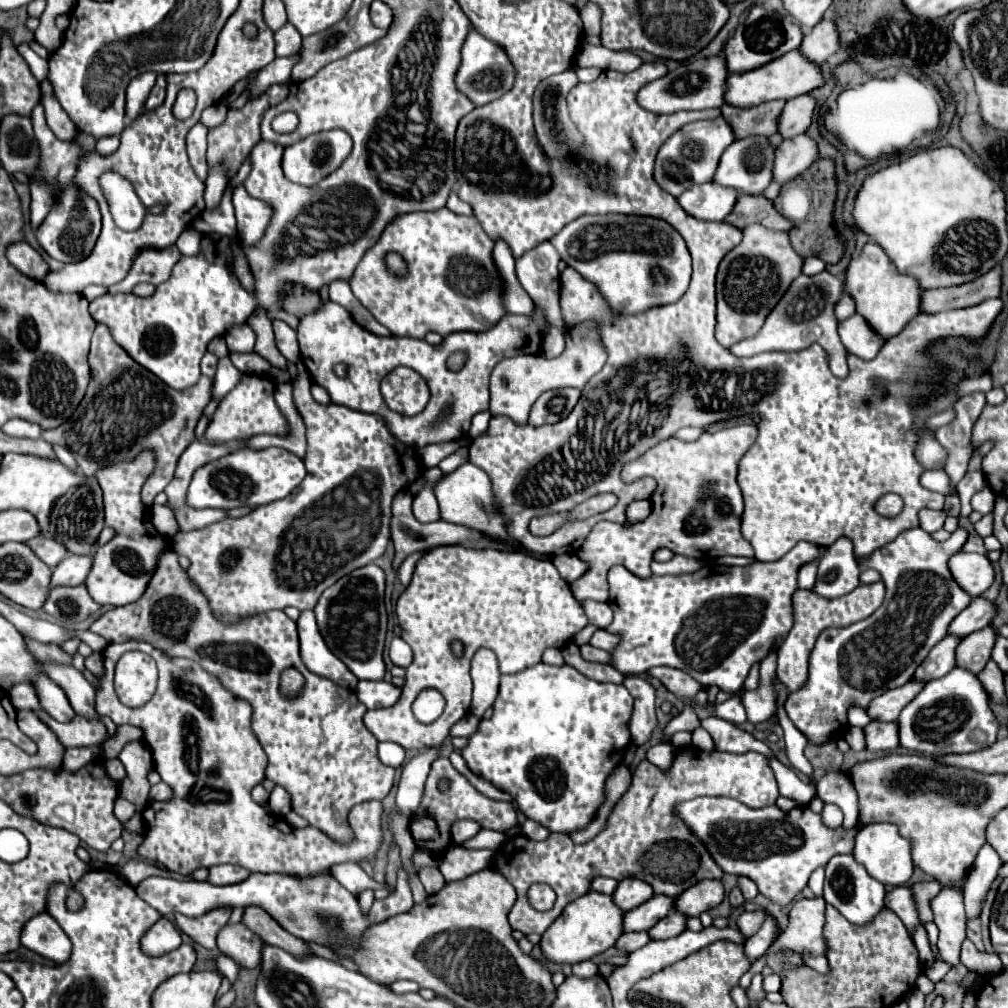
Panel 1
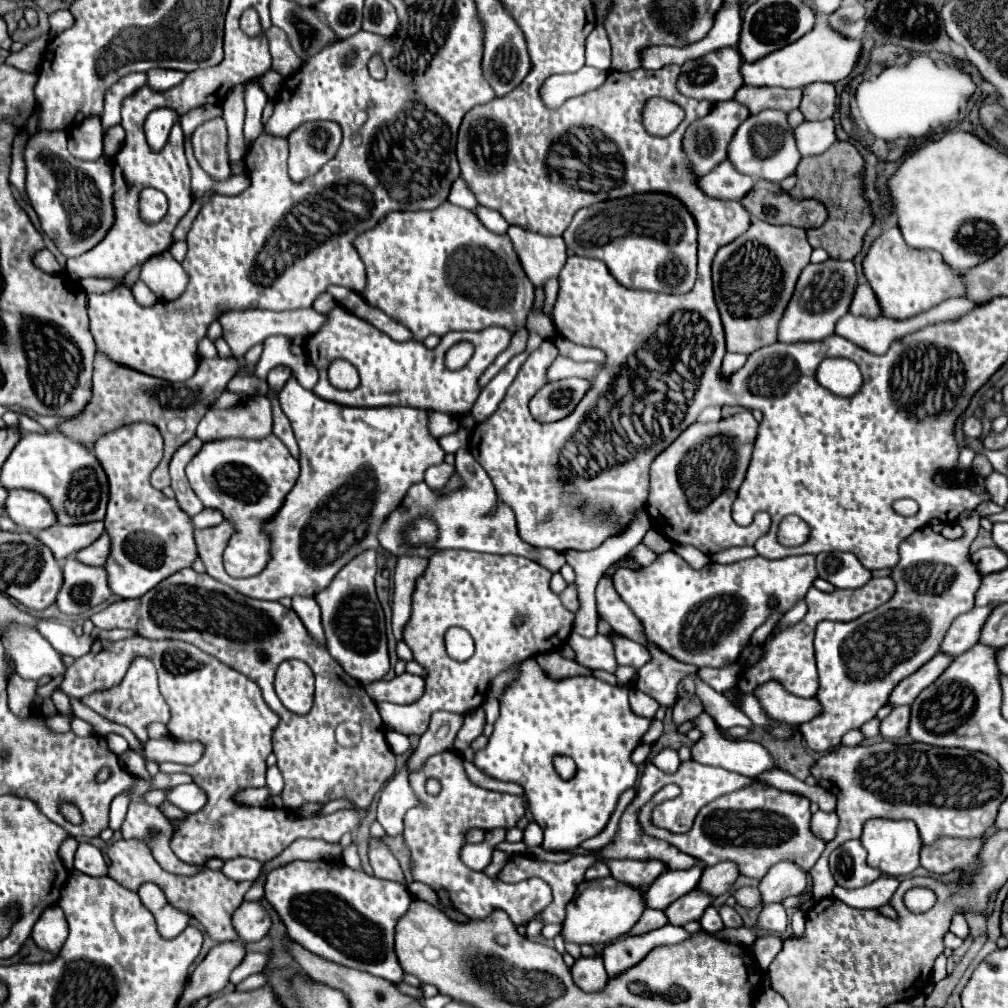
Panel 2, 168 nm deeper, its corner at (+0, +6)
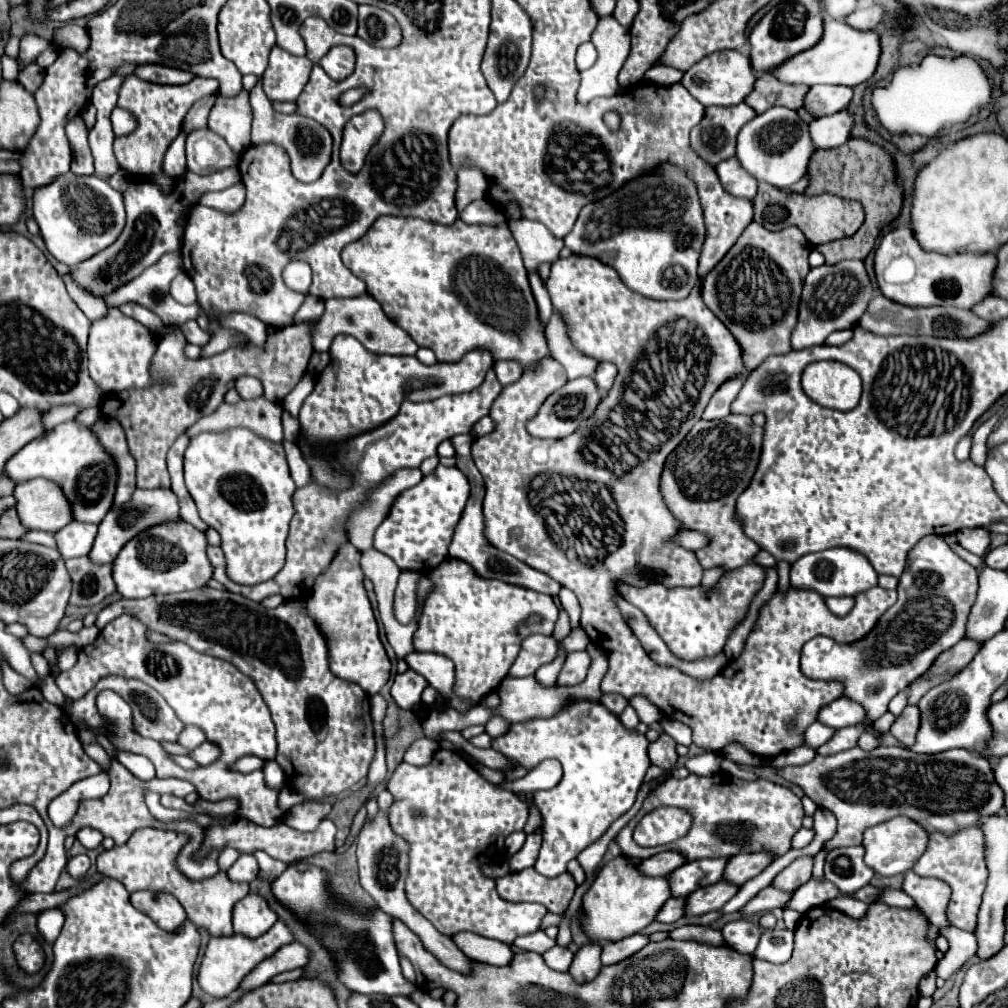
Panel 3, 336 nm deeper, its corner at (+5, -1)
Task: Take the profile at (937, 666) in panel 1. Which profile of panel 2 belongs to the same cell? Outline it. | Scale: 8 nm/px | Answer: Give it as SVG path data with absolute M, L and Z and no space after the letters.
M972 608L970 612L958 616L948 628L944 640L940 642L940 652L950 658L956 658L968 648L972 648L978 642L982 622L986 622L986 616L990 612L992 608Z

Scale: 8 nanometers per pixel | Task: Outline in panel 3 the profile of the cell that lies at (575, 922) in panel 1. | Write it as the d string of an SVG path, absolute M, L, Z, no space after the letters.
M619 855L601 867L597 879L583 895L583 927L591 939L625 939L653 923L669 897L669 877L647 877L639 871L635 863Z

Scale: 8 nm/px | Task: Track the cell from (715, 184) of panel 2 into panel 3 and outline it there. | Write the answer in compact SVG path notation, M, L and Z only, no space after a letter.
M737 157L721 161L715 169L717 169L717 175L719 175L723 187L731 195L739 195L739 197L747 197L747 199L755 197L759 181L741 167L741 163L737 161Z

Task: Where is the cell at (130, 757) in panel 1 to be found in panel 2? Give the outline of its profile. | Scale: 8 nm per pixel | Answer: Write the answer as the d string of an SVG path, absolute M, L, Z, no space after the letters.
M136 656L132 660L132 664L130 664L130 668L128 668L128 672L126 672L126 676L122 680L122 684L114 686L112 690L98 692L94 696L82 698L82 704L86 704L88 708L92 708L94 712L102 714L110 722L128 726L142 744L148 740L146 724L150 724L150 722L162 722L162 724L166 724L170 720L168 704L162 700L162 694L158 690L158 672L156 672L154 664L150 662L150 658L146 658L146 656Z

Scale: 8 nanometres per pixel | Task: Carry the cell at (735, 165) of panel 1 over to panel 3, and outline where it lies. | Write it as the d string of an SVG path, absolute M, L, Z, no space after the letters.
M771 107L769 111L757 115L749 121L737 137L737 159L757 181L773 183L775 187L789 189L797 183L809 167L815 153L815 145L809 135L809 123L805 123L797 111L787 107Z

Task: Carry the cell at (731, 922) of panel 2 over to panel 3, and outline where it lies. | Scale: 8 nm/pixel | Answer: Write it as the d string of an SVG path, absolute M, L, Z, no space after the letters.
M739 919L739 921L731 921L723 927L723 937L725 941L741 953L753 955L757 945L759 945L759 937L761 937L761 927L751 923L749 919Z

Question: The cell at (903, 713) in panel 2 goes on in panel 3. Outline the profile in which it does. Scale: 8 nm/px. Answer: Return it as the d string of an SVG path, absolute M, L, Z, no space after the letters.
M907 705L905 711L895 719L893 727L891 727L891 735L895 735L905 747L913 747L915 745L915 735L919 731L921 725L921 711L917 705Z

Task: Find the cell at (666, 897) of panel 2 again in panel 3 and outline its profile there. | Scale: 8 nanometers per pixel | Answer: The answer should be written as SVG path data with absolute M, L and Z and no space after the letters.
M707 857L707 859L687 861L677 871L671 873L673 897L677 897L677 895L687 897L701 887L707 887L707 885L721 881L727 861L729 859L725 859L725 857L717 857L717 859Z

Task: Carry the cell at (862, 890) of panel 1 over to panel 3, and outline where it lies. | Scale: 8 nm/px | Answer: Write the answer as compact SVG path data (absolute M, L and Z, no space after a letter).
M839 847L829 851L825 861L825 877L833 881L843 893L853 893L867 885L875 871L863 861L865 849L857 847Z

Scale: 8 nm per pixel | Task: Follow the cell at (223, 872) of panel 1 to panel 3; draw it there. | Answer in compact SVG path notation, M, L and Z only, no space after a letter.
M241 855L227 871L229 879L245 881L245 883L253 881L257 877L257 873L259 873L259 865L257 865L257 859L253 855Z

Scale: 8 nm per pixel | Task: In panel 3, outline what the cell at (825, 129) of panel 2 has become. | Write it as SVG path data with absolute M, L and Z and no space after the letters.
M841 109L833 115L825 115L811 123L813 143L817 143L817 149L839 147L851 137L851 129L853 129L853 113L849 109Z

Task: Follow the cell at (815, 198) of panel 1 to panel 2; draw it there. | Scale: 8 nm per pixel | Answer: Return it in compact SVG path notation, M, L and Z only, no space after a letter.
M834 142L820 156L802 158L796 168L798 184L794 190L790 190L790 196L796 200L814 198L826 204L828 210L826 222L816 230L808 230L806 238L812 248L824 248L836 260L852 260L860 252L864 234L872 222L870 208L864 204L862 198L862 186L860 186L862 166L864 160L850 142Z

